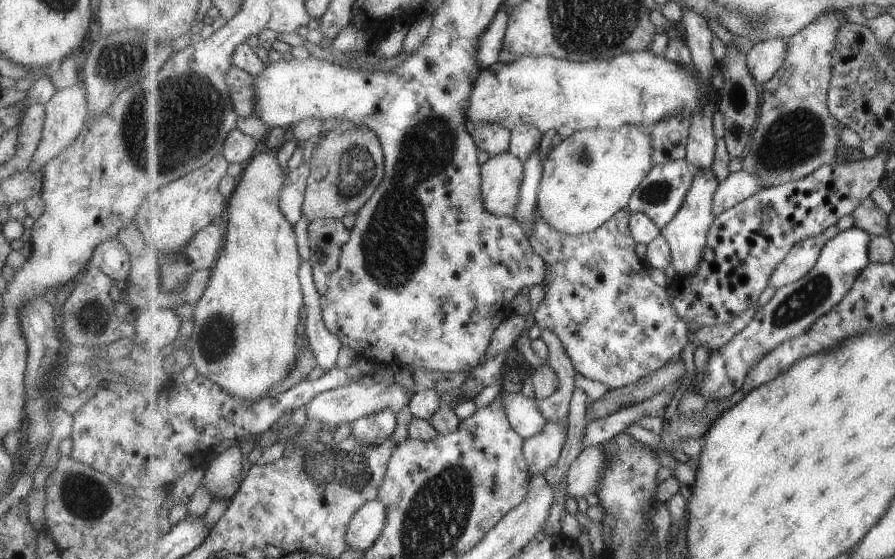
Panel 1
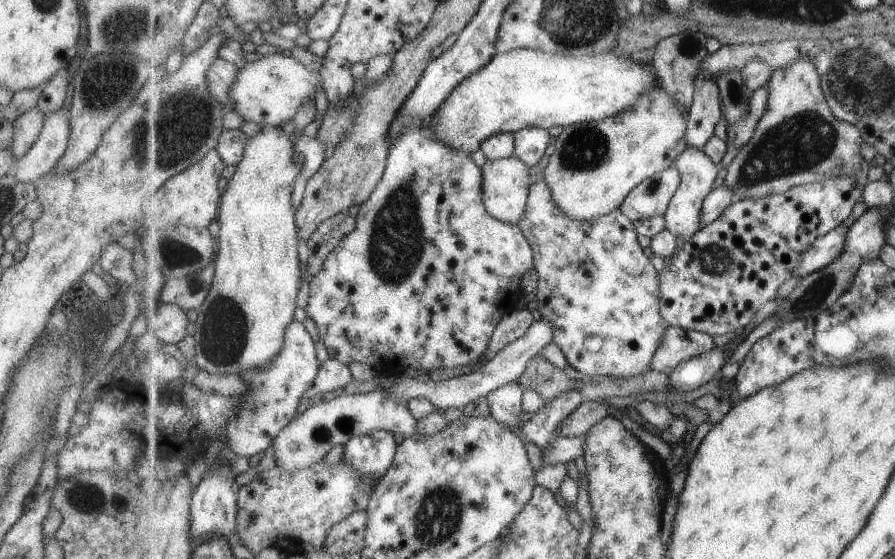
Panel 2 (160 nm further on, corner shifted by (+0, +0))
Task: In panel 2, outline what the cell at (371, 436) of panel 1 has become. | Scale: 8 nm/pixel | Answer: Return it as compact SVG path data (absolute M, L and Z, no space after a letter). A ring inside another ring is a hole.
M391 431L356 436L343 446L341 460L362 479L362 489L373 491L394 463L398 444Z

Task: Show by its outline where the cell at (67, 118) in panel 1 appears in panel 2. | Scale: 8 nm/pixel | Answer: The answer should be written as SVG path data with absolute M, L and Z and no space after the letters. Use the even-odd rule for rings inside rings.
M62 109L44 115L38 137L27 152L16 160L16 169L11 177L18 183L33 184L60 164L69 134L67 116Z

